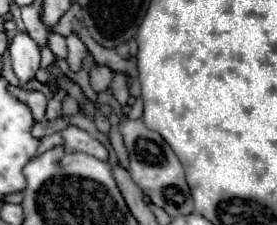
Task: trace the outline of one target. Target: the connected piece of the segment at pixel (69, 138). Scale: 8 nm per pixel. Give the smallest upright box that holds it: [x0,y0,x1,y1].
[60,125,108,161]

